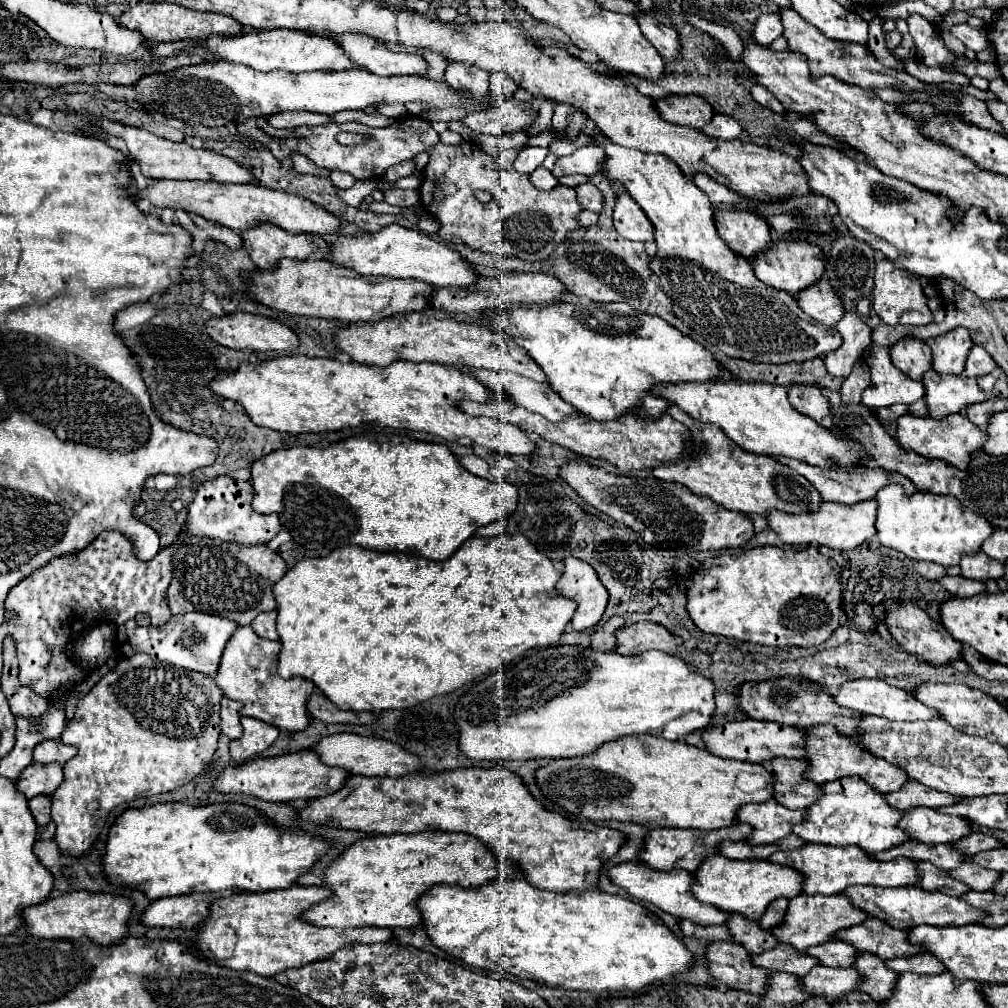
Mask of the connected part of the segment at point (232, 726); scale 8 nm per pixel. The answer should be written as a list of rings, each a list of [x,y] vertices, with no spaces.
[[[228,697],[222,699],[222,709],[220,709],[220,717],[222,717],[222,733],[230,739],[240,739],[240,735],[244,733],[244,729],[240,727],[240,701],[232,701]]]

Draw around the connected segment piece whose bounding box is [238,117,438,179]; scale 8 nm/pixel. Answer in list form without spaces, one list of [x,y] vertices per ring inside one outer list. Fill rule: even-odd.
[[[264,117],[260,119],[248,119],[244,123],[238,125],[240,135],[250,135],[254,139],[258,139],[266,149],[270,149],[278,159],[282,157],[290,157],[290,151],[298,151],[304,153],[308,159],[312,159],[318,167],[326,167],[326,169],[338,169],[338,171],[346,171],[350,175],[354,175],[356,179],[380,179],[388,167],[412,159],[418,153],[426,151],[428,147],[438,143],[438,133],[432,129],[430,121],[422,119],[422,117],[400,117],[394,123],[390,123],[384,129],[370,129],[364,127],[362,123],[328,123],[328,125],[318,125],[318,127],[296,127],[292,131],[288,129],[274,129],[266,123]],[[340,131],[350,131],[350,133],[358,133],[358,135],[366,135],[368,139],[364,139],[364,143],[358,143],[354,147],[348,145],[340,145],[336,141],[336,135]]]

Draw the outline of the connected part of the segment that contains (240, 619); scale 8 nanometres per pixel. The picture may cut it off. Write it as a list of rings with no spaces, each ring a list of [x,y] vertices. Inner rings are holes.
[[[190,537],[174,555],[174,574],[168,588],[168,605],[173,615],[200,611],[226,617],[238,625],[250,625],[256,615],[274,611],[272,587],[286,575],[286,561],[266,545],[238,545],[216,539]],[[198,575],[204,575],[204,599]]]

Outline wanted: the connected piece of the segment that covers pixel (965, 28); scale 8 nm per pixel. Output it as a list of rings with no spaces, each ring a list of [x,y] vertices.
[[[958,23],[948,27],[950,35],[958,37],[966,49],[972,49],[974,53],[980,53],[984,49],[992,49],[992,41],[990,41],[990,29],[982,27],[982,29],[974,29],[968,23]]]

